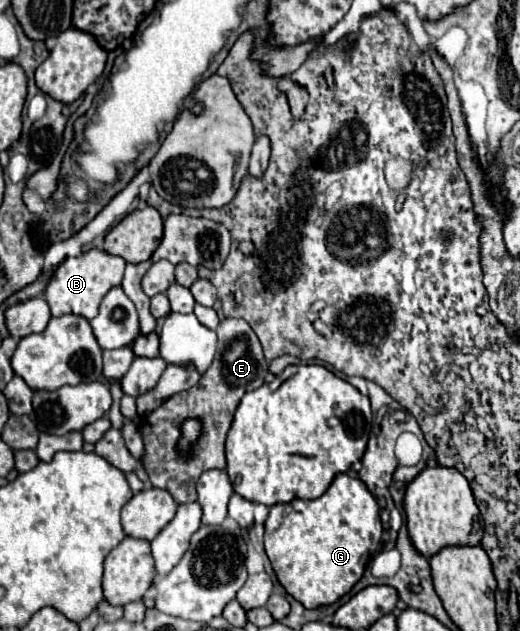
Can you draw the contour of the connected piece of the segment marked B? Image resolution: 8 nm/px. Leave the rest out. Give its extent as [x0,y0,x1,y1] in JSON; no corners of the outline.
[45,249,125,319]

